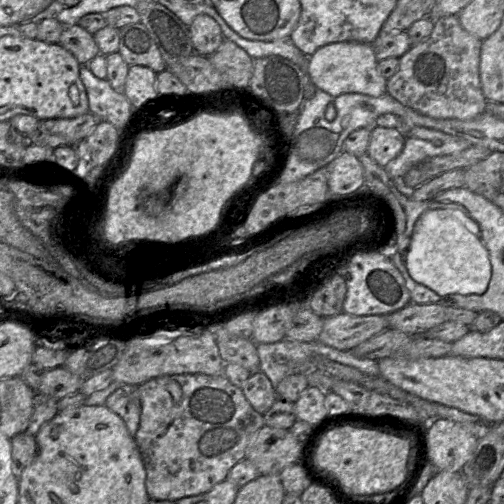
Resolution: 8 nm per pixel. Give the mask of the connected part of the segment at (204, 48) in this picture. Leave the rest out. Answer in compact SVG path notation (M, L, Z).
M201 14L195 17L189 26L190 38L194 52L209 57L224 41L222 31L217 22L208 15Z

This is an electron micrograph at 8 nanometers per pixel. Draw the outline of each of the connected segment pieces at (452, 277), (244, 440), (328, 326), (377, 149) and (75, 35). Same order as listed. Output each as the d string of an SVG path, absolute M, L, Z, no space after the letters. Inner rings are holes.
M428 207L417 219L406 255L405 266L412 279L433 290L441 297L451 294L484 294L491 279L491 263L485 246L478 239L478 228L474 223L472 231L467 230L460 218L468 216L459 208Z
M175 374L152 379L139 386L141 398L141 415L138 431L135 435L135 441L140 450L145 470L146 470L146 490L153 500L168 500L177 502L178 500L206 494L216 484L226 480L229 471L241 460L246 457L246 449L253 435L262 428L264 424L264 415L258 413L244 396L242 389L233 385L223 374L204 375L204 374Z
M342 312L324 318L318 341L341 351L351 351L388 328L388 315L353 316Z
M373 125L370 128L370 141L367 154L381 167L386 166L400 154L406 137L396 128Z
M78 24L64 25L59 44L69 51L80 65L87 65L100 54L94 36Z

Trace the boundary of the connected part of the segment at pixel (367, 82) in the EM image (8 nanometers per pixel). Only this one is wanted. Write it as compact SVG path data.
M344 41L327 44L308 58L308 76L313 85L332 96L359 93L380 97L387 93L385 79L378 68L371 44Z

